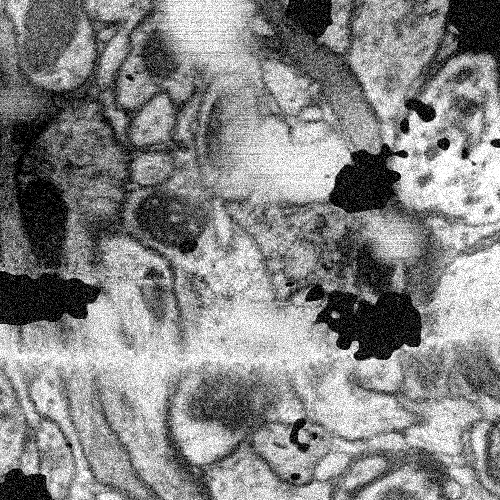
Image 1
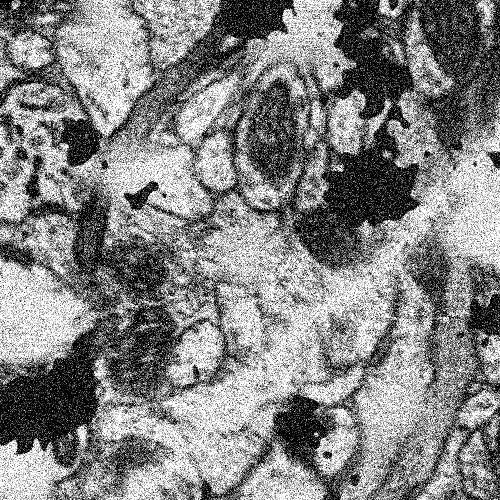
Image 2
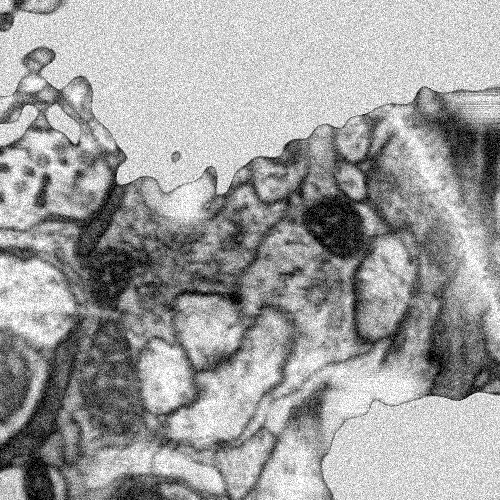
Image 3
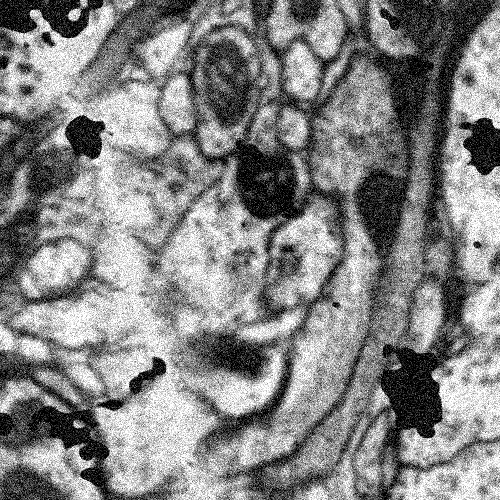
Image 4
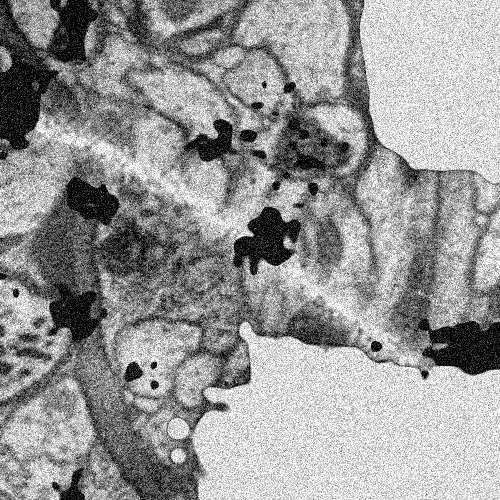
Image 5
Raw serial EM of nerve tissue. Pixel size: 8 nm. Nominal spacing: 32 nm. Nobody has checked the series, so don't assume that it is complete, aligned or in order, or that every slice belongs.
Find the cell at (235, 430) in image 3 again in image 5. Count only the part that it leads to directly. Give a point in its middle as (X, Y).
(186, 95)

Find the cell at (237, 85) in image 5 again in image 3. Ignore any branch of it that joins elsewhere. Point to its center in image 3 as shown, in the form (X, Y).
(240, 470)

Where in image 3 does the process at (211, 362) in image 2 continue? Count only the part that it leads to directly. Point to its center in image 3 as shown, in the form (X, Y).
(164, 379)

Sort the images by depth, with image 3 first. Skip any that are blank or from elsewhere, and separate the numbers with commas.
3, 2, 4, 1, 5

